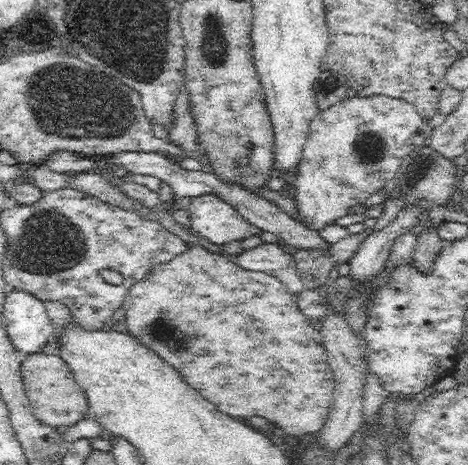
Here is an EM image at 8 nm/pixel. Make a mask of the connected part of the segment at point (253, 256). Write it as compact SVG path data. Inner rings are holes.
M262 243L244 251L236 262L242 268L262 271L277 278L291 294L304 288L294 255L280 248L278 243Z

